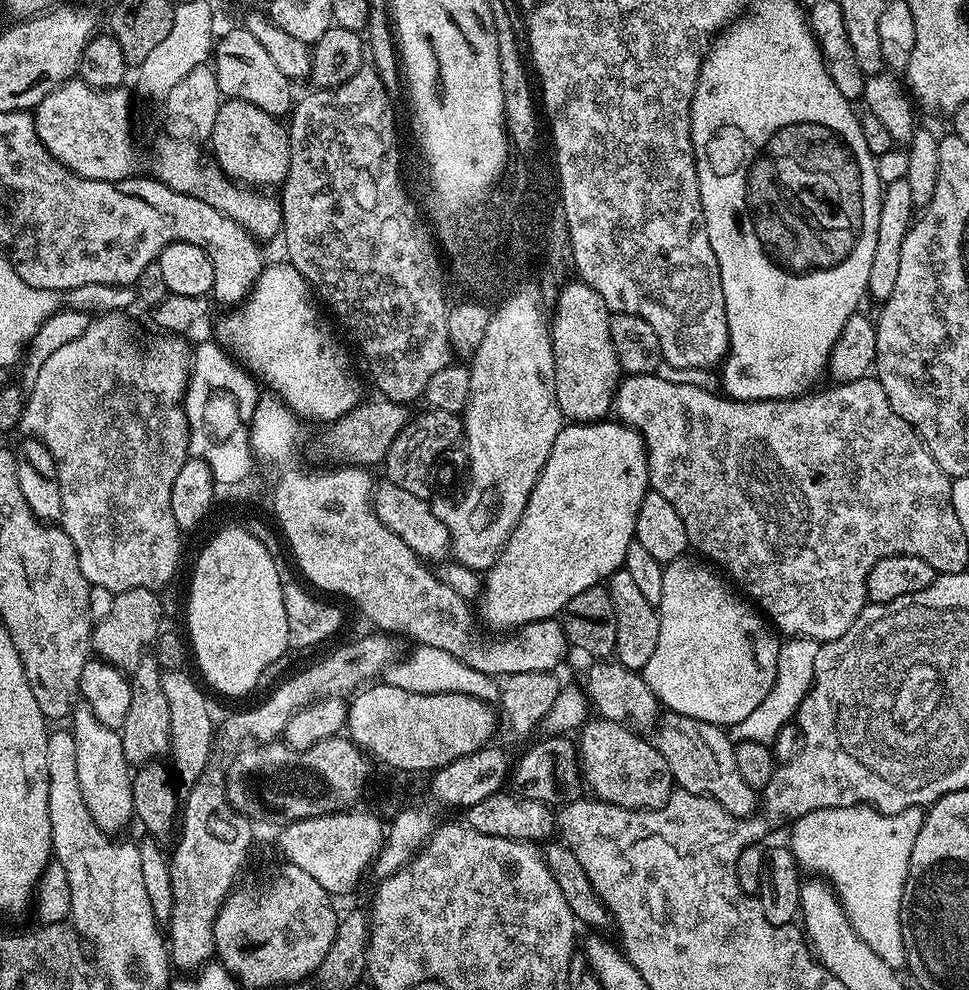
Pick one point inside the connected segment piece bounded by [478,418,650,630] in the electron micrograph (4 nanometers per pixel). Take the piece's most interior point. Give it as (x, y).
(580, 519)

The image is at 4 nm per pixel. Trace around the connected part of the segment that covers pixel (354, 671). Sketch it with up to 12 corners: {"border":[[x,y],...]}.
{"border":[[379,630],[234,713],[228,736],[279,737],[298,709],[355,693],[397,659]]}

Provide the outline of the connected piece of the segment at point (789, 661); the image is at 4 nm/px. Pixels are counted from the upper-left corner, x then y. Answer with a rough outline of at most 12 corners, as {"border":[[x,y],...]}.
{"border":[[817,641],[781,643],[762,706],[731,725],[737,741],[772,739],[812,684]]}

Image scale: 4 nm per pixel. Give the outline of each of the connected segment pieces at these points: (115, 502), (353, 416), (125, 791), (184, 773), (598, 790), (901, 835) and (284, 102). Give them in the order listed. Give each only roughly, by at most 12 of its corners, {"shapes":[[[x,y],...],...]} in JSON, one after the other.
{"shapes":[[[125,313],[35,369],[91,586],[160,590],[190,458],[190,344]],[[377,395],[327,425],[336,466],[379,465],[409,409]],[[70,716],[83,801],[104,832],[133,817],[121,733]],[[186,670],[165,671],[175,779],[201,779],[212,718]],[[613,720],[578,732],[595,799],[649,812],[674,785],[651,739]],[[921,807],[795,819],[788,847],[827,878],[860,939],[897,970]],[[232,28],[215,41],[221,97],[277,118],[294,107],[293,81],[258,38]]]}

